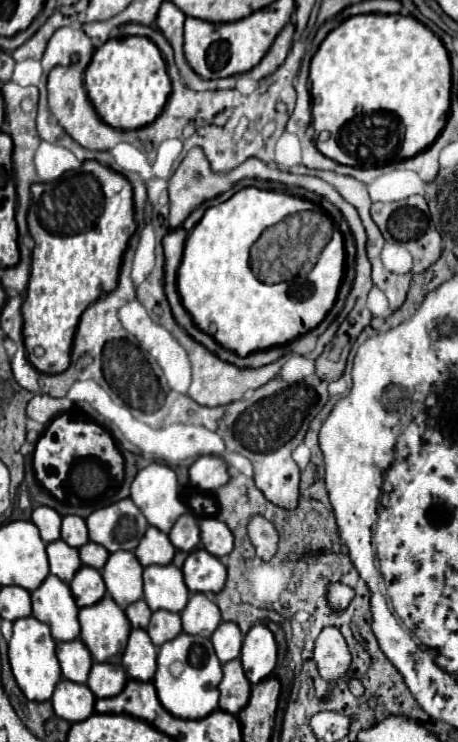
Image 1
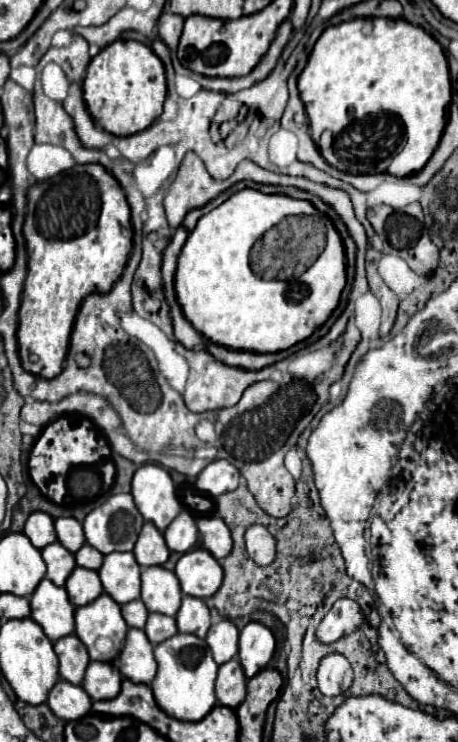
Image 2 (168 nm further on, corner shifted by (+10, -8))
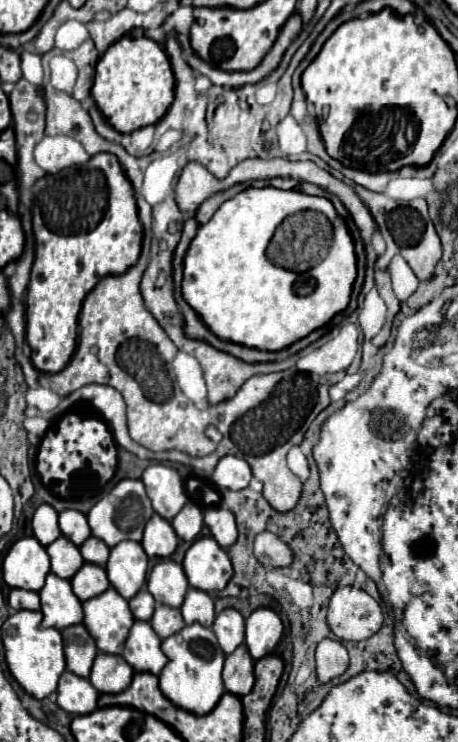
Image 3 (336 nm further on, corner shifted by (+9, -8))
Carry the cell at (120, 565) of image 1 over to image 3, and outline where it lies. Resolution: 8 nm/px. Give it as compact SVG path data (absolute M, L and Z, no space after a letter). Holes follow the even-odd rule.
M122 541L118 547L112 547L106 563L106 573L112 587L126 599L134 597L146 583L146 563L148 555L142 551L140 543Z

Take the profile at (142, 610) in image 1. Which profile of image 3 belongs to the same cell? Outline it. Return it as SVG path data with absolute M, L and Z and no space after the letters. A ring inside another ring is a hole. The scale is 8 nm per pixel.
M146 589L138 591L138 595L134 595L130 599L130 609L132 609L134 617L140 619L140 621L150 621L152 613L154 613L154 607L156 607L154 597Z

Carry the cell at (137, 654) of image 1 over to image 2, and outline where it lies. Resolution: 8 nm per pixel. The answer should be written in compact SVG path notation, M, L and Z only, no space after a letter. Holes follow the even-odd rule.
M129 629L123 651L119 655L119 671L133 683L151 683L157 671L153 645L143 629Z

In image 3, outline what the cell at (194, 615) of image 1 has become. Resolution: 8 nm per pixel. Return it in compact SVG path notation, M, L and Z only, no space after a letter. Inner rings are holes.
M194 587L188 589L186 599L184 599L180 609L182 609L182 617L184 617L186 625L200 623L204 627L212 627L214 617L216 617L212 597L206 591L198 591Z

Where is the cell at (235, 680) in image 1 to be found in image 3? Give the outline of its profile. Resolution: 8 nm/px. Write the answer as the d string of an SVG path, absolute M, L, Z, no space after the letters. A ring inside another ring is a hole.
M240 645L234 653L226 657L222 675L228 693L234 693L238 697L250 693L254 685L254 659L246 645Z

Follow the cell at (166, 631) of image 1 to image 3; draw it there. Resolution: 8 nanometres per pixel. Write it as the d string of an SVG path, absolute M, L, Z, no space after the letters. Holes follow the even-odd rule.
M158 605L156 611L154 611L154 615L152 615L152 619L150 619L150 625L154 627L154 631L158 633L160 639L166 639L166 637L178 633L186 623L182 619L180 609Z

